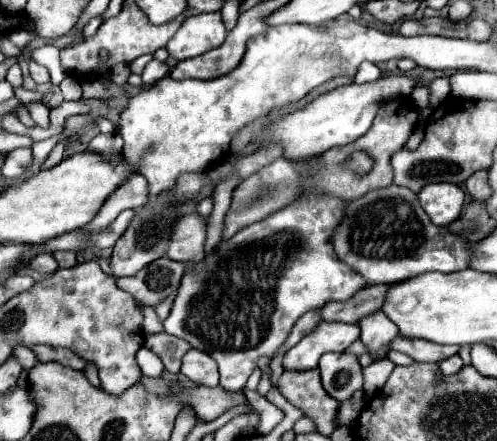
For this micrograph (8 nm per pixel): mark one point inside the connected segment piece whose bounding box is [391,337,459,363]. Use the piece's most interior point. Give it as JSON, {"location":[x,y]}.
{"location":[422,351]}

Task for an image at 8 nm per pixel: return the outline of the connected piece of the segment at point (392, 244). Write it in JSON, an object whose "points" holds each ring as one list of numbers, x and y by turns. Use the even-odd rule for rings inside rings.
{"points":[[399,185,375,189,351,201,343,211,331,243,337,257,359,273,367,285,399,283,425,271,453,273,467,269,469,261,469,243,451,235,447,227,433,225,421,209,417,195]]}

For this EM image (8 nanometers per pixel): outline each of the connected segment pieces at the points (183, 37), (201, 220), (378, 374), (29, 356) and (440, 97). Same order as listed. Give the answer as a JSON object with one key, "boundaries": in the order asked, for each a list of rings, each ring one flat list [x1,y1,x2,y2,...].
{"boundaries":[[[219,11,201,13,185,19,181,29,167,43,167,51,173,59,191,59,205,51,219,47,225,41,227,27]],[[191,213,181,217,177,229,173,229,173,241,169,245,167,257,173,261,201,261,205,257,207,239,207,217]],[[381,359,381,361,375,361,369,367,365,367,363,369,363,389,365,389,365,395,371,397,377,389,381,389,387,383,387,379,389,379,393,369,395,369,395,365,389,359]],[[17,345,17,347,13,347,13,353,11,353,17,361,19,361,19,365,23,365,25,369,31,369,35,363,37,363,37,357,33,355,33,351,31,349,27,349,27,347,23,347,23,345]],[[439,77,429,85,430,89,430,105,436,108,449,95,449,79,447,77]]]}

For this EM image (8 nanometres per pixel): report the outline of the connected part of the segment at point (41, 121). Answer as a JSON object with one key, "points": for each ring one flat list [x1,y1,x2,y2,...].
{"points":[[41,101,31,102,27,104,27,109,37,126,43,128,47,128,49,126,50,109,45,104]]}

